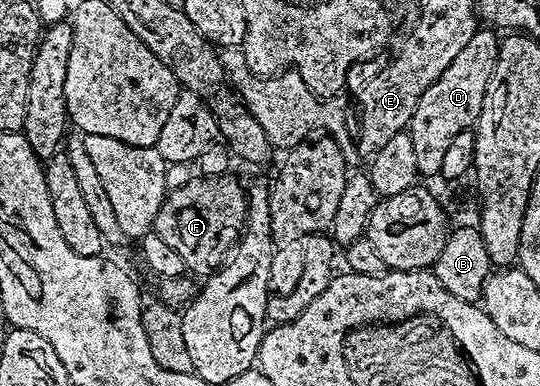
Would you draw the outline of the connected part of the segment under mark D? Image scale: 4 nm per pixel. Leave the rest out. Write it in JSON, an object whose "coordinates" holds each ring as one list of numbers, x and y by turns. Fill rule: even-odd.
{"coordinates":[[480,29,469,37,465,49,453,57,449,69,425,89,421,101,411,118,410,132,413,145,417,149,417,165,420,176,439,175,441,163,445,161,445,151,449,149,453,137,457,133,474,128,479,122,479,114,485,105,485,93,489,89,489,77,493,77,493,69,497,65,500,36,494,30]]}

